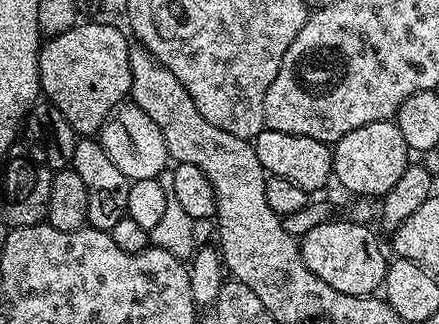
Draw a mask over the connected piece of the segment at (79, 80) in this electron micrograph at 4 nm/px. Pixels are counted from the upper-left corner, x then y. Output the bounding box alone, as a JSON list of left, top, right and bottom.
[37,22,130,137]

